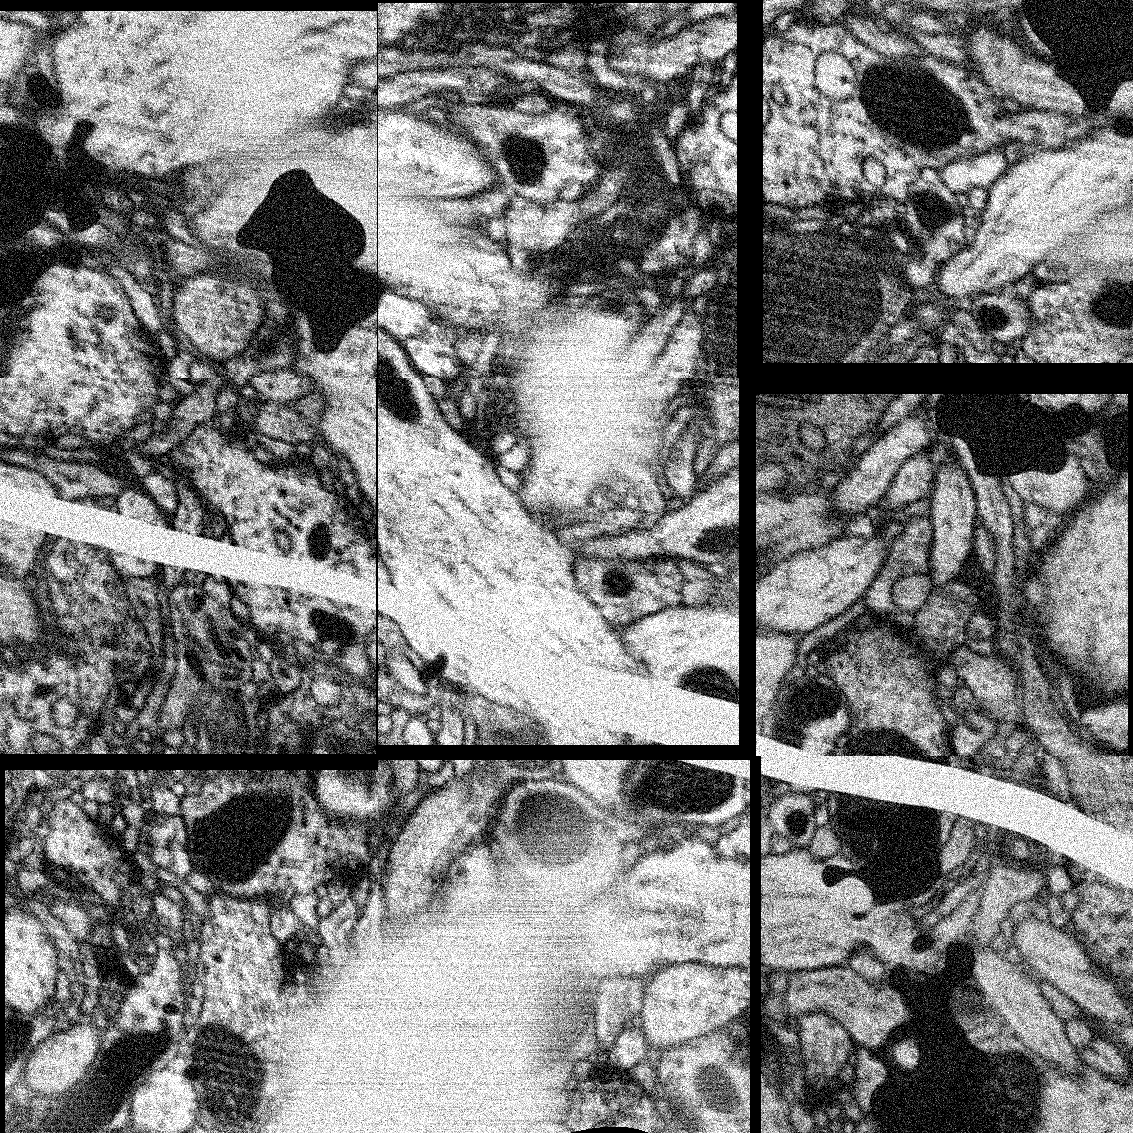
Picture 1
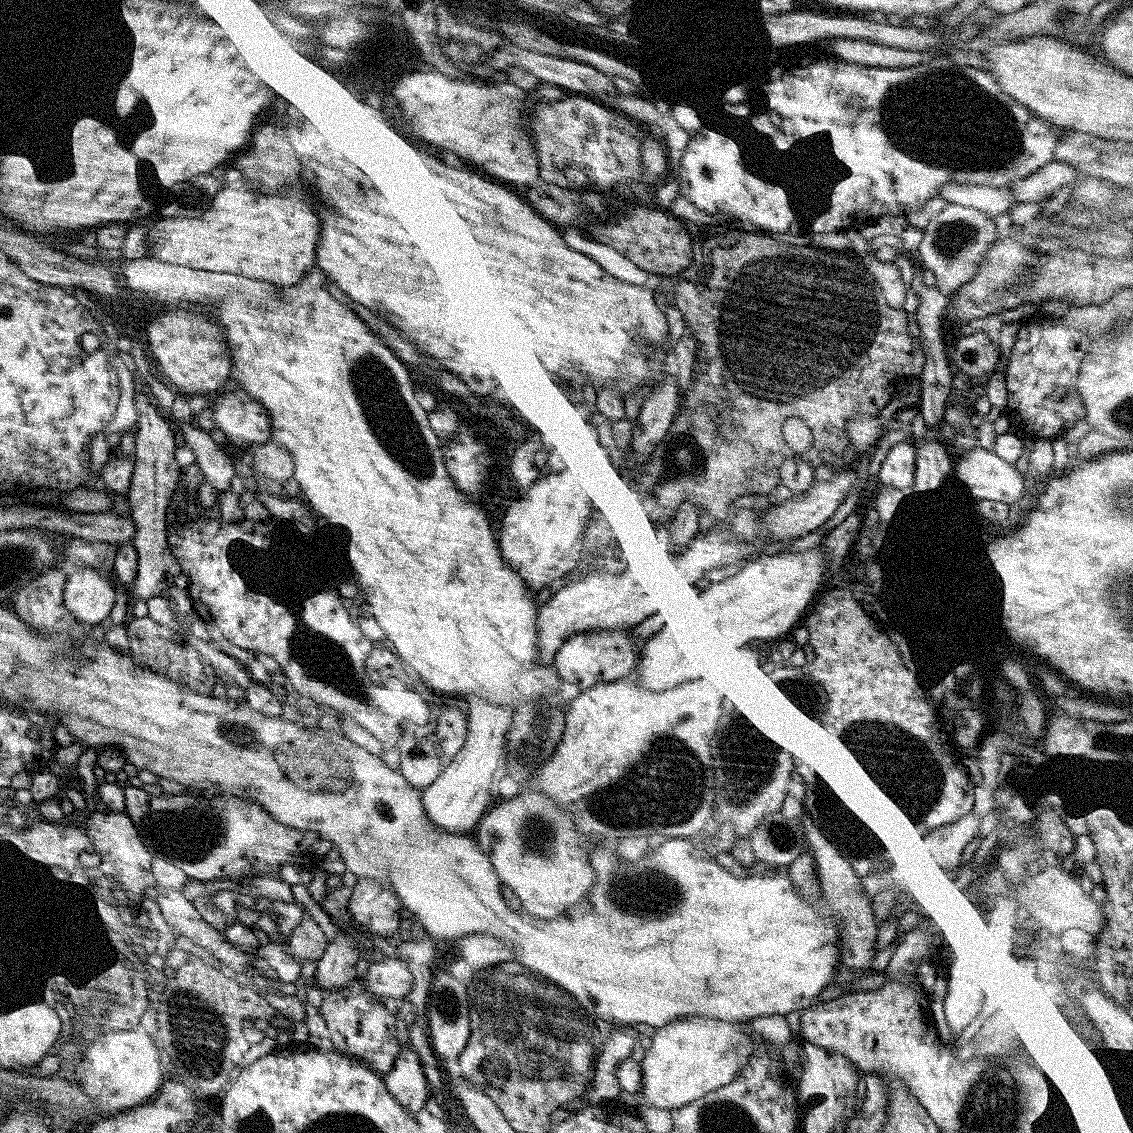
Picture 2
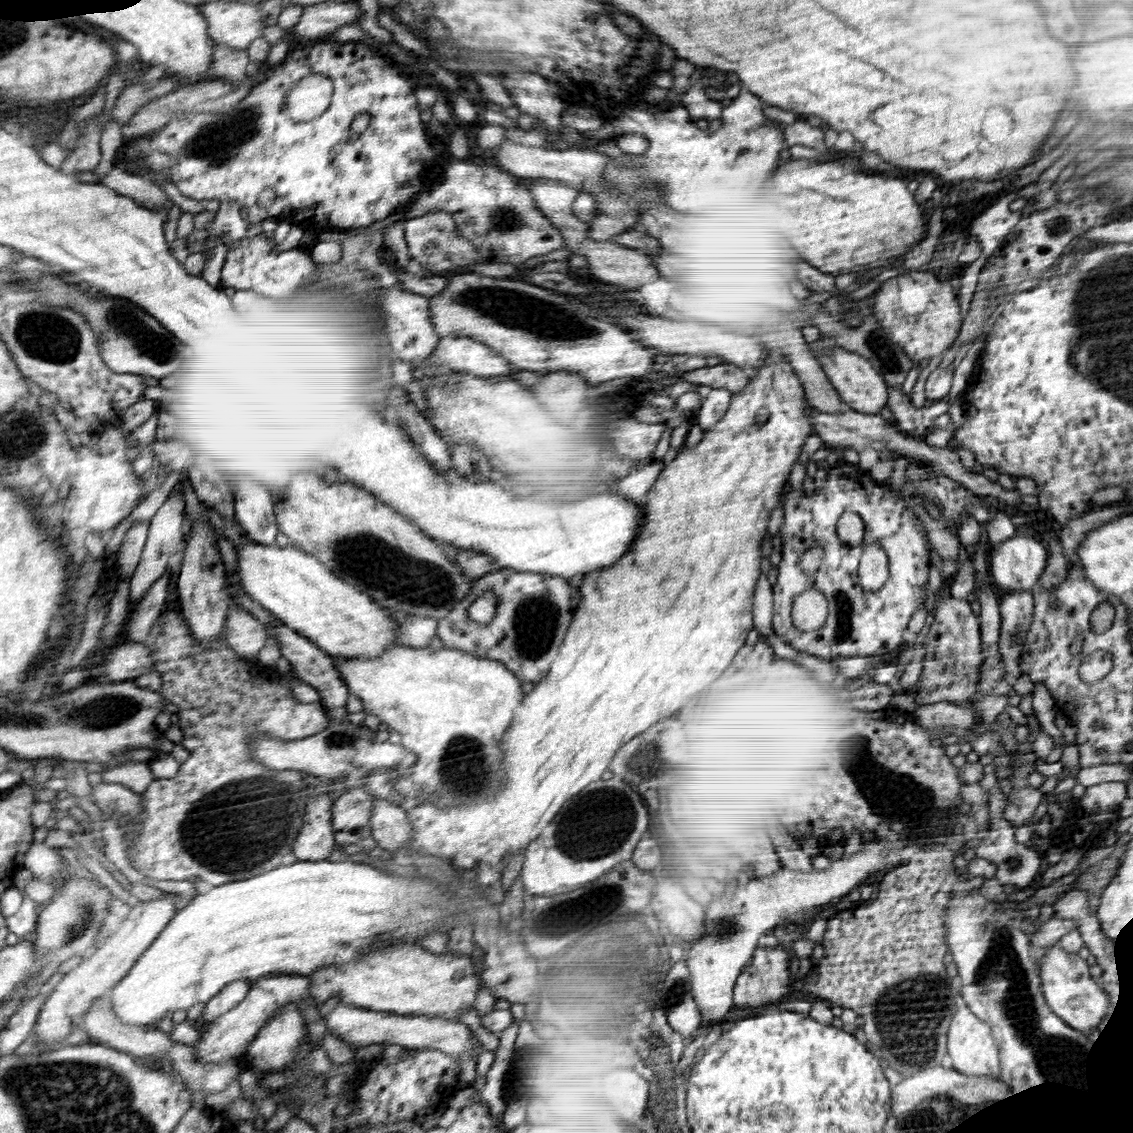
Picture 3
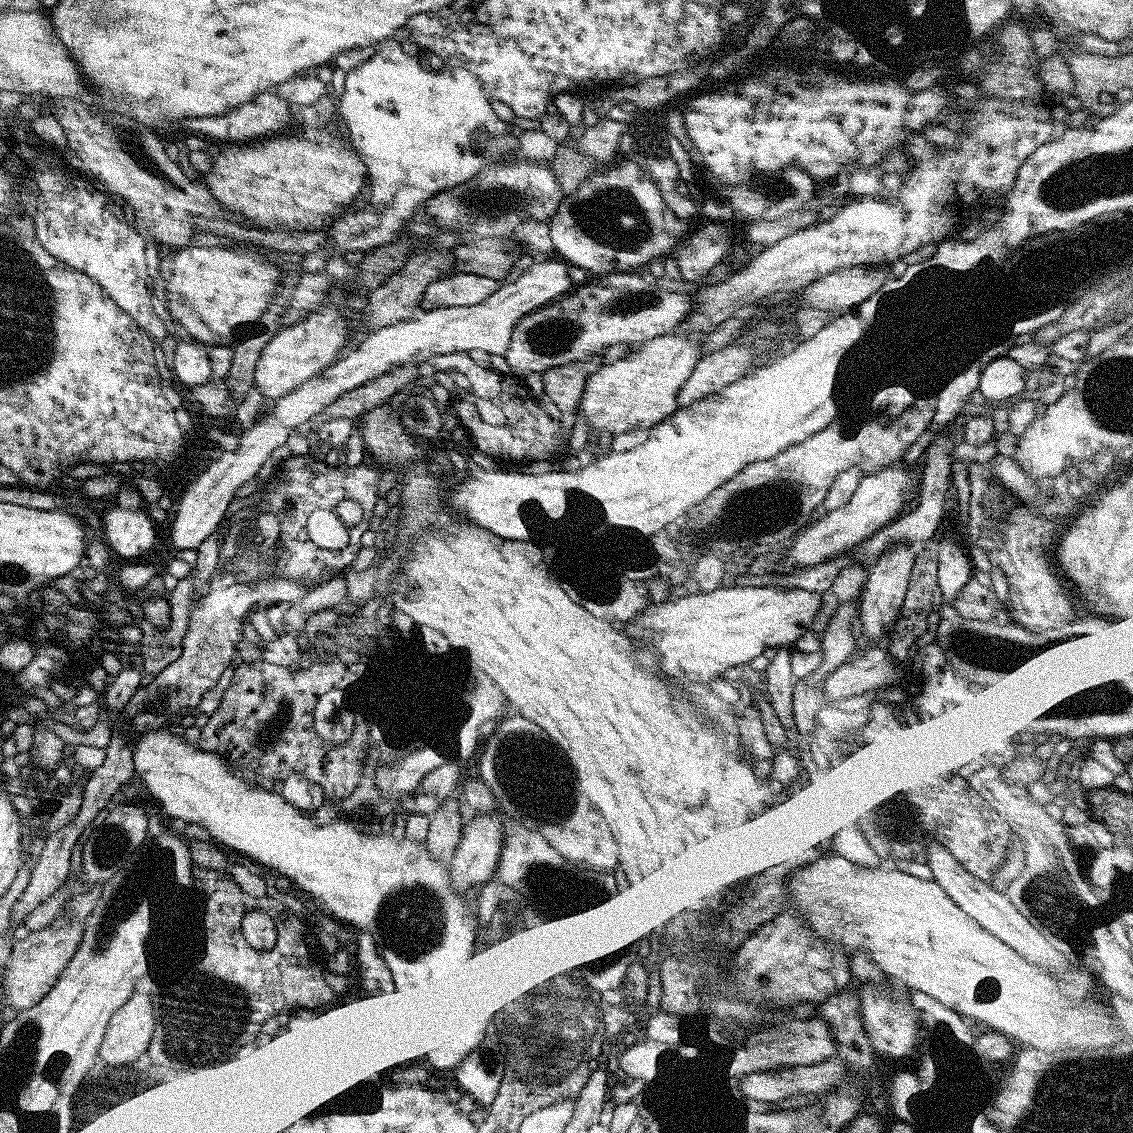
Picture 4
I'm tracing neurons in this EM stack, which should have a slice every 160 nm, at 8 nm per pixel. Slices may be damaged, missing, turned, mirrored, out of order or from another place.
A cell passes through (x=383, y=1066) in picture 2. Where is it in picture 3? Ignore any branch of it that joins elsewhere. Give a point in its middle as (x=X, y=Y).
(x=768, y=979)

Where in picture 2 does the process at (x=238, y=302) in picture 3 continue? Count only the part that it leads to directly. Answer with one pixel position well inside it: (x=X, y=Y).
(x=956, y=241)

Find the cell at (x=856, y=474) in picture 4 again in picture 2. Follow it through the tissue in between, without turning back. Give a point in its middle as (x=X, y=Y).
(x=896, y=472)

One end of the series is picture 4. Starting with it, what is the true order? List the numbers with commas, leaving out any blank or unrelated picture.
4, 3, 1, 2

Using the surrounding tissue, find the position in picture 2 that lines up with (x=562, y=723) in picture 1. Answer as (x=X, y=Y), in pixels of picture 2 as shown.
(x=552, y=741)

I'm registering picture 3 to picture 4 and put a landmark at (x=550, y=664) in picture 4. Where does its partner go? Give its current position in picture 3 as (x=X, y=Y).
(x=577, y=726)

